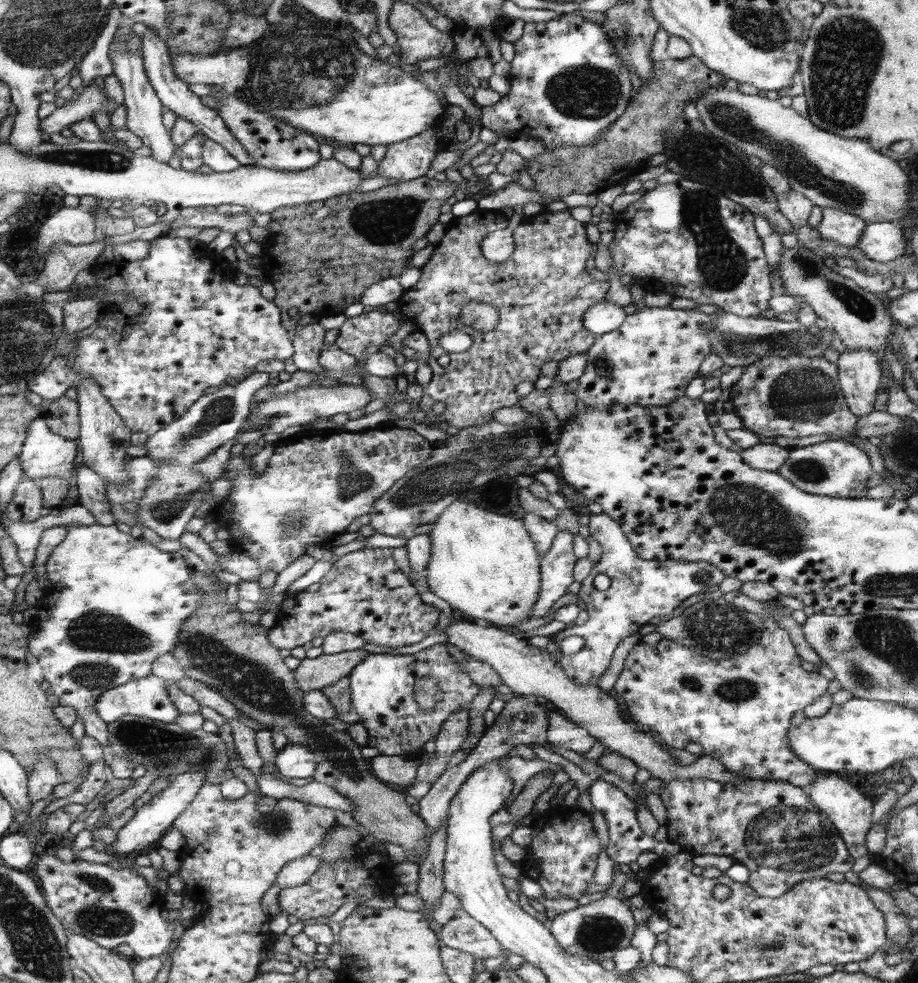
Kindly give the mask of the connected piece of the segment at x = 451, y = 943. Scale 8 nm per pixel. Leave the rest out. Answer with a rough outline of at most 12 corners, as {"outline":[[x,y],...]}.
{"outline":[[462,908],[443,925],[443,946],[477,961],[505,951],[496,937]]}

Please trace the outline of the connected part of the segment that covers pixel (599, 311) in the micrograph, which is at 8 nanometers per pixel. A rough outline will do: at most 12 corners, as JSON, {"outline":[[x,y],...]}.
{"outline":[[604,299],[585,313],[596,336],[616,330],[624,307]]}

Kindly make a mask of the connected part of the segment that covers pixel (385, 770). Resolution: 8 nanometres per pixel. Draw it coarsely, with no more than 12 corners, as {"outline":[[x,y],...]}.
{"outline":[[394,755],[371,760],[382,782],[413,785],[419,762]]}

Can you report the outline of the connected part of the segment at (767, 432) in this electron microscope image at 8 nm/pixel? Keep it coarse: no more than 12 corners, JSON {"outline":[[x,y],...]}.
{"outline":[[764,357],[729,390],[768,437],[854,439],[858,415],[825,357]]}

